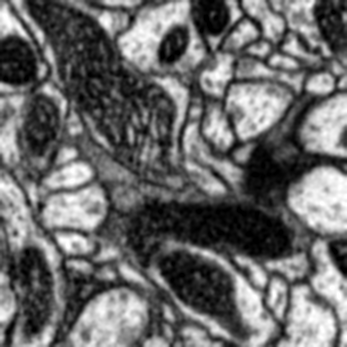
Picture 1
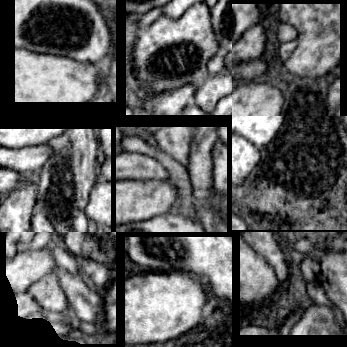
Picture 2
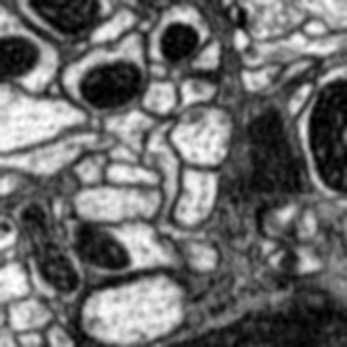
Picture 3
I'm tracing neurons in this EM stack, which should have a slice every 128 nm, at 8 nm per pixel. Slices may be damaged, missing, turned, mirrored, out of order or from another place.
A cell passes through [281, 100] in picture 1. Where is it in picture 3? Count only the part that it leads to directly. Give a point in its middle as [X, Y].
[203, 137]

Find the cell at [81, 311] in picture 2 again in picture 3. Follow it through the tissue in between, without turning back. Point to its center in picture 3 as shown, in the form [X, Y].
[58, 338]

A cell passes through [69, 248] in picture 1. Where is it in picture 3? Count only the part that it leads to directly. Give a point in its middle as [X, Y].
[0, 229]

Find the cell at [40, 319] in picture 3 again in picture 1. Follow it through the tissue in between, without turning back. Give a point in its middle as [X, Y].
[2, 305]

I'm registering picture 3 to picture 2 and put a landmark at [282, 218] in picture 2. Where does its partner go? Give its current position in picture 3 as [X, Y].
[245, 231]

